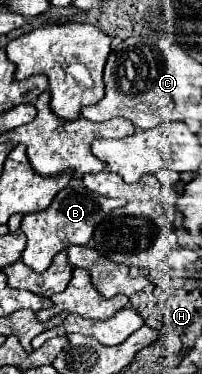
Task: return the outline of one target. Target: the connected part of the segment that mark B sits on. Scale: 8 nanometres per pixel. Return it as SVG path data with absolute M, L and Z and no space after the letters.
M73 178L69 182L69 186L65 190L61 190L51 206L43 212L33 212L33 214L27 214L23 218L23 234L27 236L27 246L23 250L23 256L21 260L31 266L35 272L43 272L49 268L53 256L65 248L69 248L71 244L79 244L79 246L85 246L91 238L93 238L93 232L97 228L97 224L117 206L123 206L125 200L113 200L113 198L107 198L107 196L101 196L97 192L91 192L83 186L83 180L81 178Z

